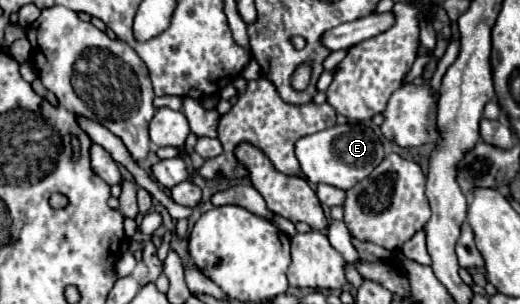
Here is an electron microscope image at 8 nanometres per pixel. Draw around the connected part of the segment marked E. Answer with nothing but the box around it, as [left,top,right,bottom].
[295,124,385,190]

